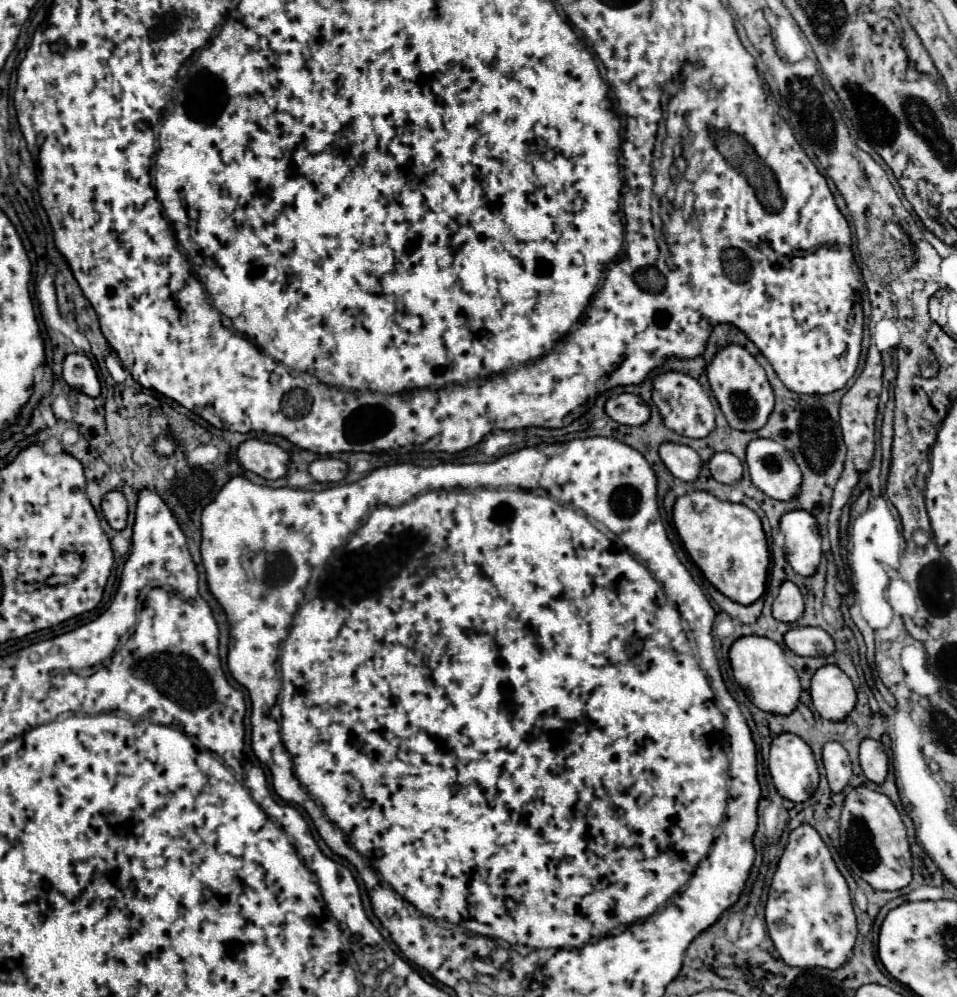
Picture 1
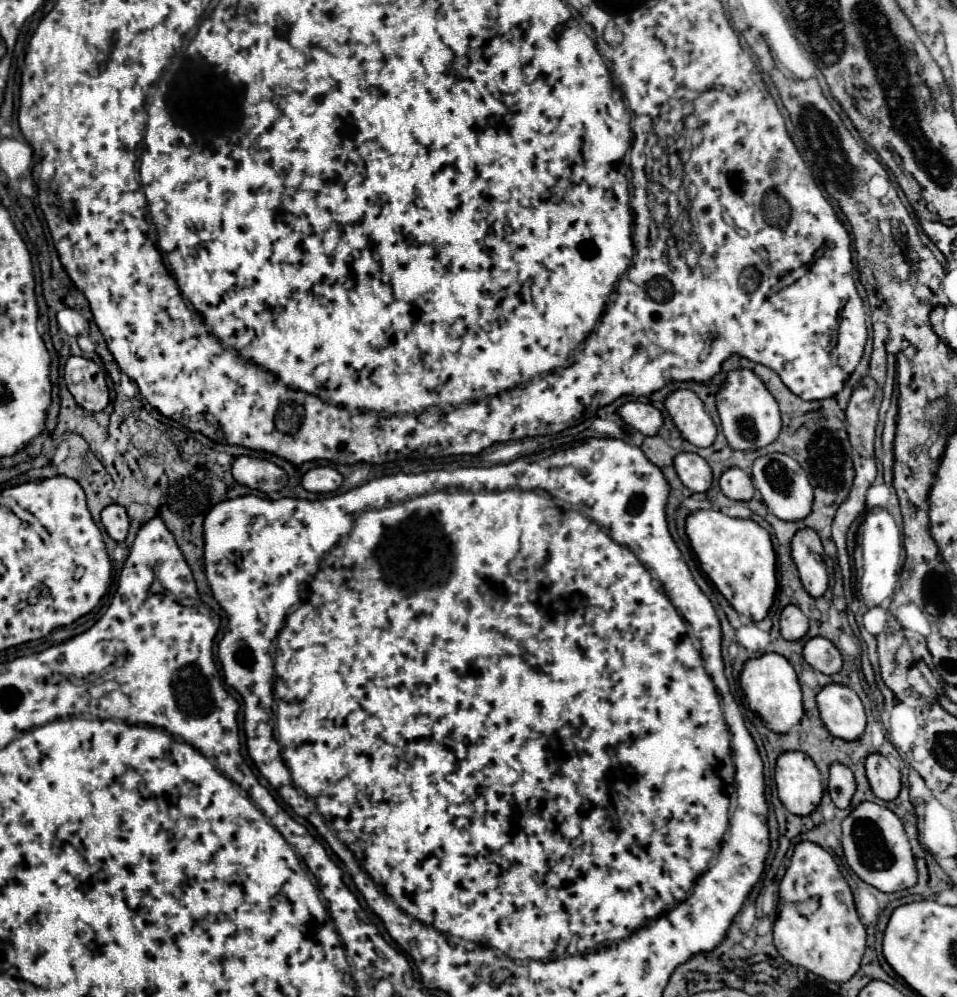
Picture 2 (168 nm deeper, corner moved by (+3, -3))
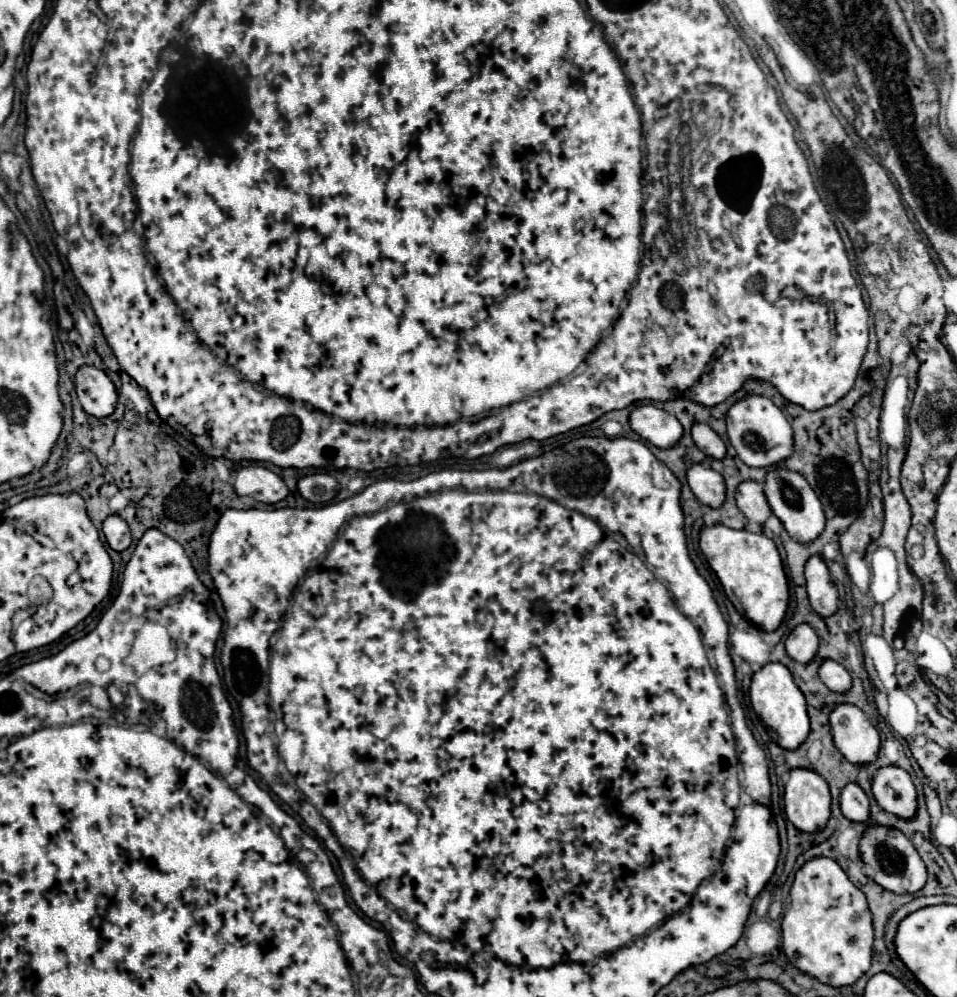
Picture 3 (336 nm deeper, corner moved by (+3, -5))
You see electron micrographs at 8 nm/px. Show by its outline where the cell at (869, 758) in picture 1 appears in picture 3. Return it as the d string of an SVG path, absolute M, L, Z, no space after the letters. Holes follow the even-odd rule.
M881 767L873 777L873 795L879 807L897 817L909 819L917 809L917 791L909 773L901 767Z

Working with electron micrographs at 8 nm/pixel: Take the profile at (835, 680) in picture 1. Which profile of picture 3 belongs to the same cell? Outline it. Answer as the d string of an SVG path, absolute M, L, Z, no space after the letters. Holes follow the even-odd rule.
M841 703L829 715L835 747L851 763L871 763L877 759L879 733L865 713L851 703Z

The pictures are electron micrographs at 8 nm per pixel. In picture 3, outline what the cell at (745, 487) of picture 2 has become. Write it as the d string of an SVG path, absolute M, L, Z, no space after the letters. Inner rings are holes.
M757 481L739 483L735 491L735 501L737 501L737 507L745 513L745 517L759 525L763 525L765 519L771 515L769 503L763 493L763 485Z

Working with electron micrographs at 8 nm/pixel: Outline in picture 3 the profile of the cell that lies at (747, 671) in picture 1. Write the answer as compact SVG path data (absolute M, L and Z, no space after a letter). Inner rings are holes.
M767 663L759 671L753 673L749 699L753 711L761 717L767 727L769 737L781 745L783 749L797 749L809 735L809 717L805 707L805 697L801 689L797 689L791 671L783 663Z

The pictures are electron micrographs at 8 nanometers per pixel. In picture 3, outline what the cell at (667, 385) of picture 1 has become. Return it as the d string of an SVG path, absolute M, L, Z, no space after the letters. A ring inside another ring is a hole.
M693 423L691 425L691 437L695 445L709 457L721 459L725 455L725 443L721 437L707 425L707 423Z

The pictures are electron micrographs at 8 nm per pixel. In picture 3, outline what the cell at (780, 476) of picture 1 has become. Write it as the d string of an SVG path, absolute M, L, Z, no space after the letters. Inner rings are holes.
M775 465L765 475L763 491L765 491L765 497L769 501L771 511L777 515L777 519L783 523L783 527L787 529L787 533L791 537L797 537L799 541L809 543L809 541L813 541L823 531L823 527L825 527L825 515L823 515L821 501L813 493L813 489L805 481L805 477L801 477L801 473L785 469L781 465Z

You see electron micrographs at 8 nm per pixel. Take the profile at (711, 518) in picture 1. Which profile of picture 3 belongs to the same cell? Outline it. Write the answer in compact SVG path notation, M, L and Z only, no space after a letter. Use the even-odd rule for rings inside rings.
M705 525L699 533L699 549L705 555L709 567L719 577L725 595L731 599L737 611L763 631L773 631L783 621L789 603L789 587L783 571L783 563L775 543L763 533L751 533L747 529L731 529L727 525Z

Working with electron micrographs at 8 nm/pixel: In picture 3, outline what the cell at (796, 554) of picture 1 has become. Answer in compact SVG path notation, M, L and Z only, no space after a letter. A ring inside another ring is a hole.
M811 555L805 563L805 579L811 607L821 617L829 617L837 611L837 587L829 577L827 565L821 555Z

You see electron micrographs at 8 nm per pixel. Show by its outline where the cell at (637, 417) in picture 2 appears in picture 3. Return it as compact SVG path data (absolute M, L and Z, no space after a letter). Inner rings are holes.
M655 405L635 407L629 415L629 425L641 439L663 449L675 445L683 435L681 423L671 413Z

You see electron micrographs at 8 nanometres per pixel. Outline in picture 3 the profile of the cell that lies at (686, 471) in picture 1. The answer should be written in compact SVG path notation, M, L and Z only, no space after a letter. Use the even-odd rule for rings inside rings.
M701 463L689 465L689 469L687 469L687 483L689 483L693 495L703 505L719 507L723 503L723 499L725 499L725 481L711 467L705 467Z

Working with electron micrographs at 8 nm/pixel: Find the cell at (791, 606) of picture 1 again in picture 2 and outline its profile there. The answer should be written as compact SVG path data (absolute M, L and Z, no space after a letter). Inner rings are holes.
M795 605L785 607L785 611L781 613L779 623L781 623L781 635L787 641L801 641L807 635L807 631L809 631L807 617Z

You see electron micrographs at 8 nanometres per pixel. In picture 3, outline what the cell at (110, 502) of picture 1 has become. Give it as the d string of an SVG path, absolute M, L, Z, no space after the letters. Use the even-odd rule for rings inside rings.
M109 515L105 519L103 533L105 533L109 547L115 551L123 551L131 545L131 531L129 531L125 519L121 519L119 515Z

